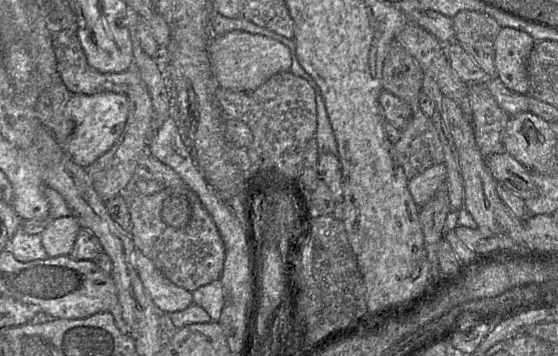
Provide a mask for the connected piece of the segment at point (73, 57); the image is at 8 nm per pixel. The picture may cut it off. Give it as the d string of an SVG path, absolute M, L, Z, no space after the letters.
M64 29L54 33L52 44L57 60L57 72L72 94L91 95L100 92L126 94L132 84L132 73L138 70L133 64L121 73L101 73L92 68L87 62L84 50L74 30Z

